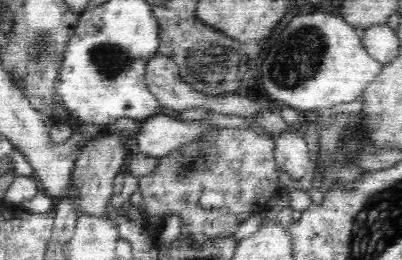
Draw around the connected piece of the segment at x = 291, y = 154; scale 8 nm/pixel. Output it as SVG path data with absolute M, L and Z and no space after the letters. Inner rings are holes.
M280 132L274 136L275 159L278 168L296 180L306 176L314 168L310 160L310 148L304 135L295 132Z

